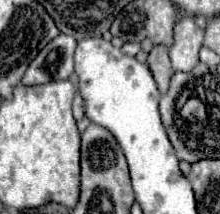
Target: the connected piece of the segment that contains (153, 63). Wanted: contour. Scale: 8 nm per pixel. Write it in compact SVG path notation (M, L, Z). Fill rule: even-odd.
M156 44L148 56L148 66L154 74L154 80L158 82L160 94L166 94L168 82L172 78L172 68L170 68L170 58L168 58L168 48L162 44Z

